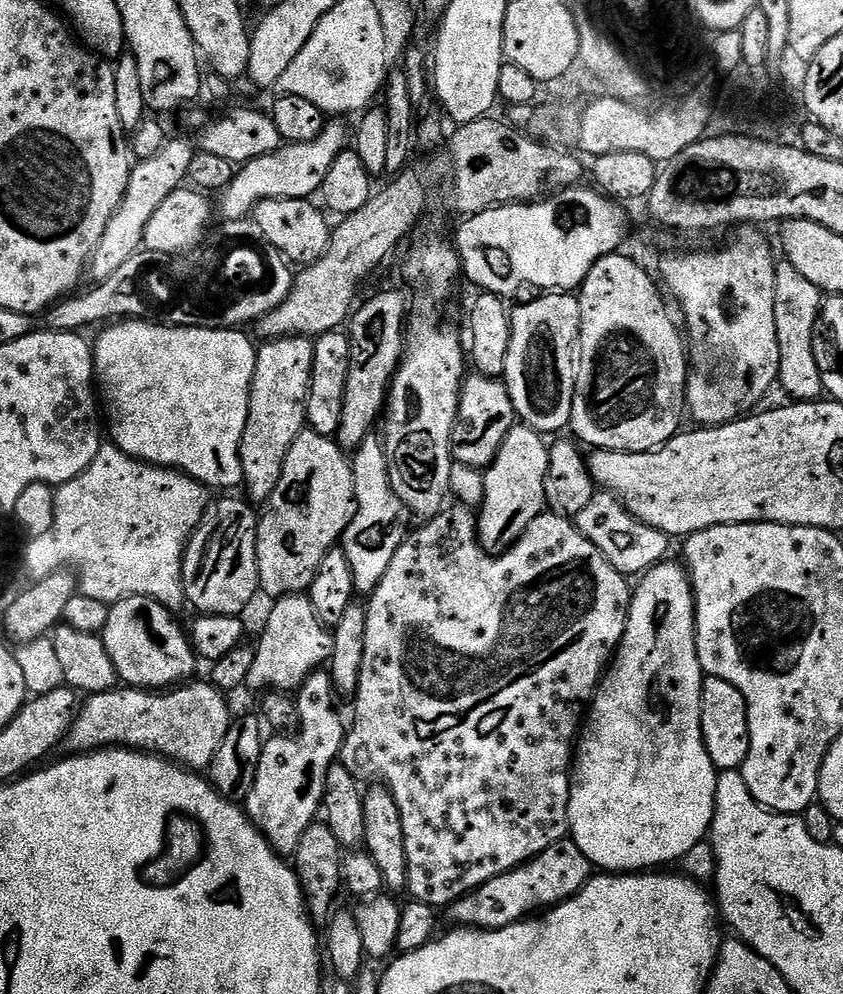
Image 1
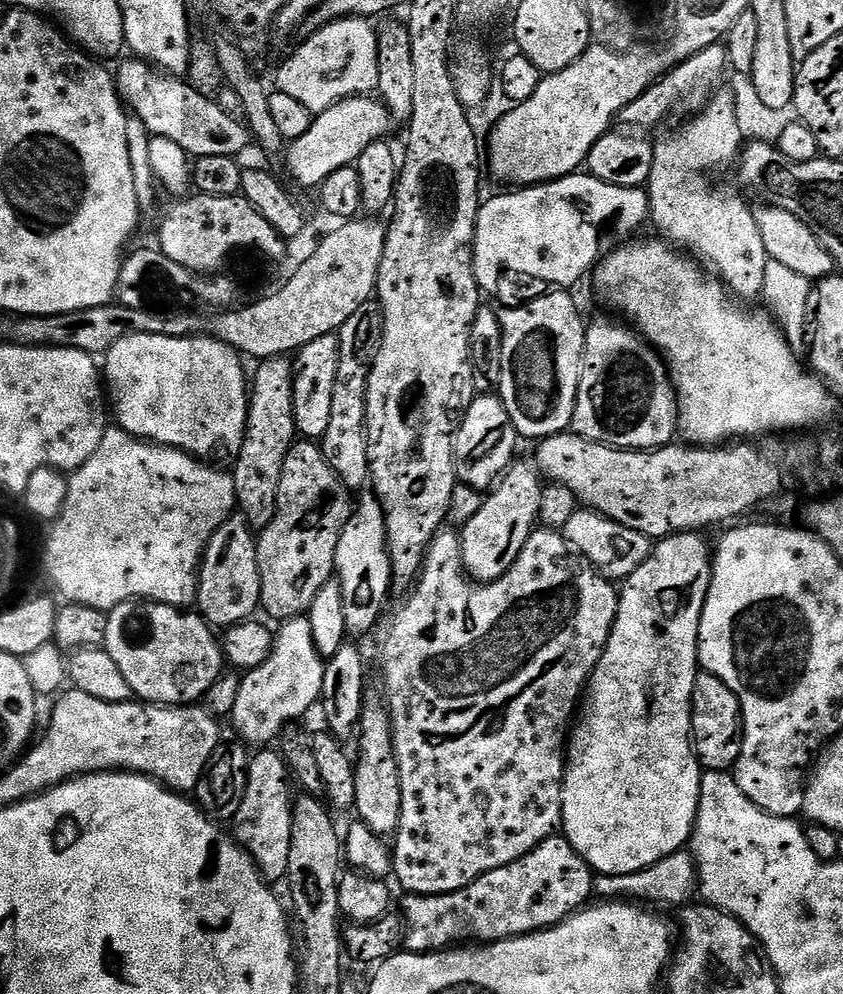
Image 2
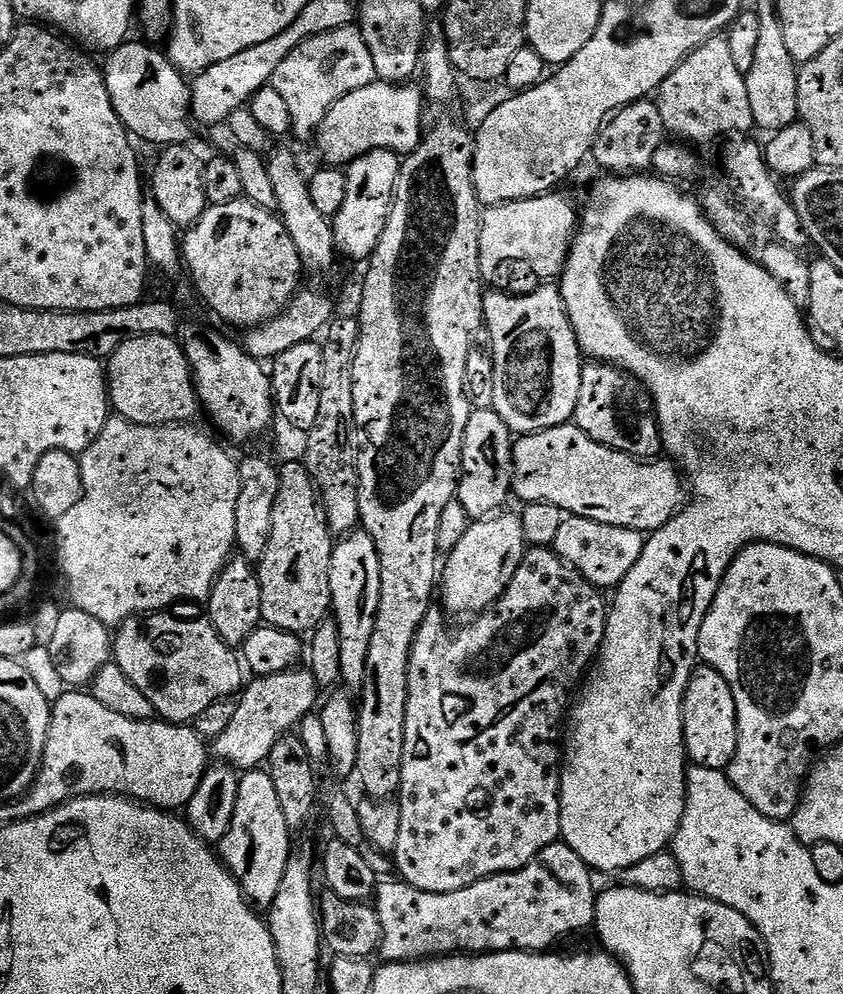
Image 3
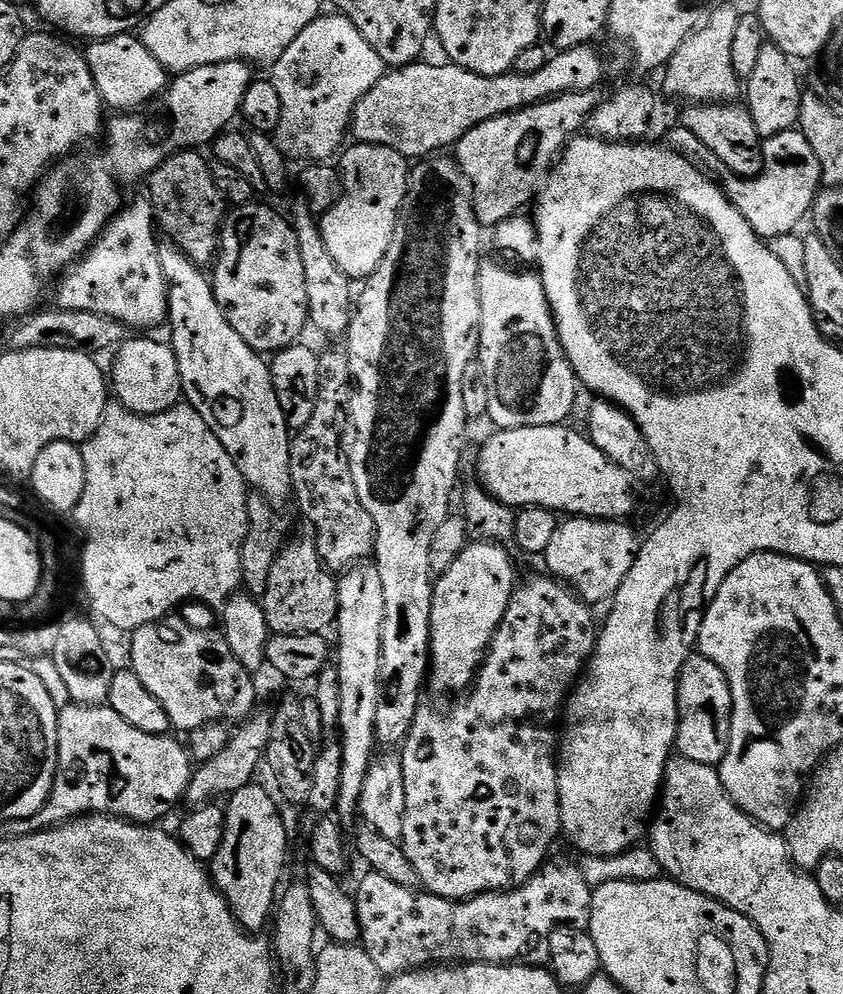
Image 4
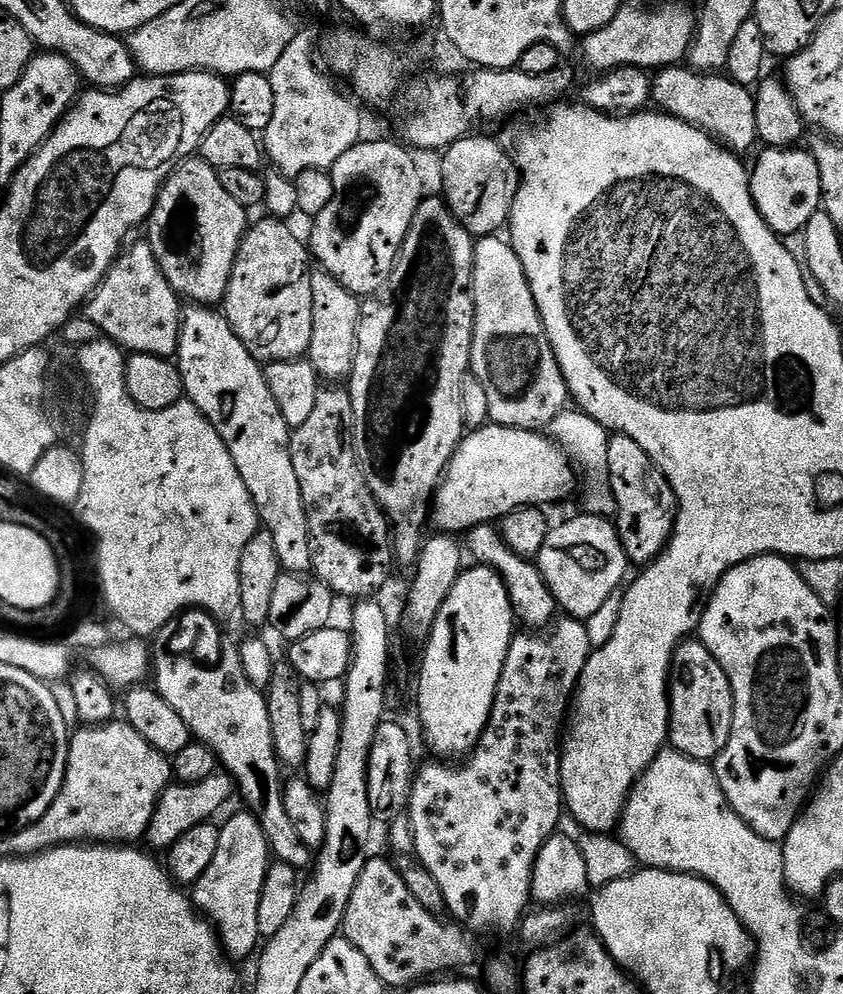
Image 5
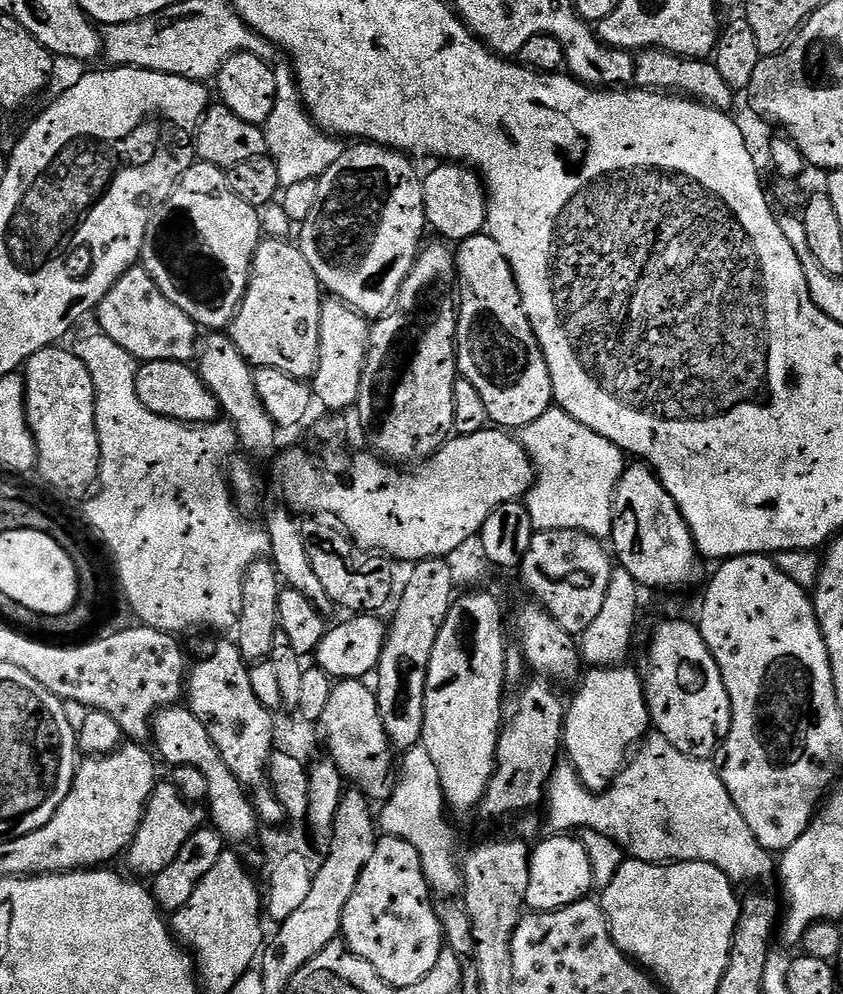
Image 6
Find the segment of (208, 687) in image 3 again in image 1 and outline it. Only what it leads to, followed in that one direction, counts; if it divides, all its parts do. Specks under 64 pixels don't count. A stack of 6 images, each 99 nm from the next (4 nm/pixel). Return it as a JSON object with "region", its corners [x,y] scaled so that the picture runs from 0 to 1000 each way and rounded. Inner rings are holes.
{"region":[[[155,600],[132,609],[121,643],[138,671],[138,679],[148,689],[172,694],[199,694],[227,685],[233,676],[235,657],[228,651],[224,637],[208,624],[205,617],[176,600]]]}

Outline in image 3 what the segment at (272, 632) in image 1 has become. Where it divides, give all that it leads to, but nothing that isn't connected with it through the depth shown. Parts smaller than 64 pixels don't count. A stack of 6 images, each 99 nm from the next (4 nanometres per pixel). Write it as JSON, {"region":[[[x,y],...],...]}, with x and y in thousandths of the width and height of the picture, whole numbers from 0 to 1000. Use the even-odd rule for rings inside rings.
{"region":[[[343,674],[326,676],[324,680],[310,680],[300,683],[284,697],[279,705],[281,713],[273,730],[249,748],[257,766],[273,769],[281,775],[307,774],[317,766],[320,755],[325,755],[325,746],[343,739],[355,729],[356,723],[376,711],[375,683],[369,675],[356,675]]]}

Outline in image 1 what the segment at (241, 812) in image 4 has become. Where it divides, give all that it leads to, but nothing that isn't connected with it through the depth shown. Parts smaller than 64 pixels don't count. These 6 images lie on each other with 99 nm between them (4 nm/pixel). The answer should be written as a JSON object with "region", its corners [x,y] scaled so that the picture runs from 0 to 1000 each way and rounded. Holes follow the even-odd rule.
{"region":[[[376,674],[361,684],[350,701],[352,716],[356,719],[356,732],[350,738],[327,738],[314,743],[313,754],[306,763],[306,775],[301,779],[301,791],[297,791],[297,799],[287,807],[299,830],[318,845],[318,849],[338,863],[350,862],[353,847],[358,847],[358,839],[370,829],[376,828],[384,812],[384,796],[387,795],[387,779],[394,769],[403,763],[403,753],[408,749],[410,728],[403,725],[403,716],[399,713],[401,701],[394,689],[393,679],[388,675]]]}

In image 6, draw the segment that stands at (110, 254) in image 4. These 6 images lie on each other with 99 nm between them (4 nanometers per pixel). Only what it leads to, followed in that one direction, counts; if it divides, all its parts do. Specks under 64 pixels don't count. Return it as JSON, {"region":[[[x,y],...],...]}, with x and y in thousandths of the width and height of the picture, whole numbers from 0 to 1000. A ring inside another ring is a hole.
{"region":[[[163,268],[145,280],[121,300],[117,310],[112,315],[119,321],[117,333],[128,338],[145,352],[153,354],[164,364],[172,362],[196,362],[221,366],[231,363],[235,358],[235,347],[240,342],[240,334],[229,324],[178,280],[178,276],[168,268]]]}

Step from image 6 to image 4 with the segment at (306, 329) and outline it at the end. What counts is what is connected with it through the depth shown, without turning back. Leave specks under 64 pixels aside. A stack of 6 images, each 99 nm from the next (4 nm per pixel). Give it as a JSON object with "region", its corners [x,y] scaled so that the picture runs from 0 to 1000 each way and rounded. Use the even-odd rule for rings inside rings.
{"region":[[[307,203],[276,208],[266,218],[261,247],[249,281],[273,328],[287,336],[287,344],[292,344],[301,353],[326,356],[357,341],[356,333],[361,326],[363,330],[367,325],[363,275],[358,272],[358,252],[353,252],[353,239],[340,216],[331,217],[325,210]]]}

